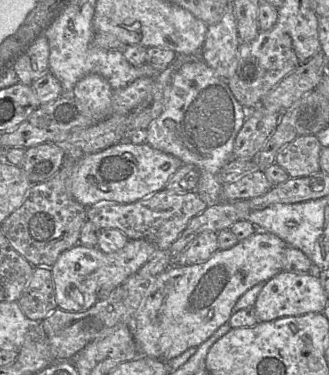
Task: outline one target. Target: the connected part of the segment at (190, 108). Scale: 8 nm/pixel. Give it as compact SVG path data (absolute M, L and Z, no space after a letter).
M203 60L190 61L185 63L172 77L171 83L165 89L165 107L163 112L154 120L151 121L147 130L147 139L146 143L148 143L151 147L165 152L167 154L171 154L177 158L179 158L183 164L193 164L199 168L200 177L196 187L196 191L203 195L210 202L220 202L221 201L221 192L223 188L223 184L219 181L219 173L223 166L229 162L229 160L233 157L233 149L236 136L240 131L245 119L248 115L248 109L246 109L243 105L241 105L237 99L234 97L230 87L228 86L226 79L219 77L215 71L210 68Z

